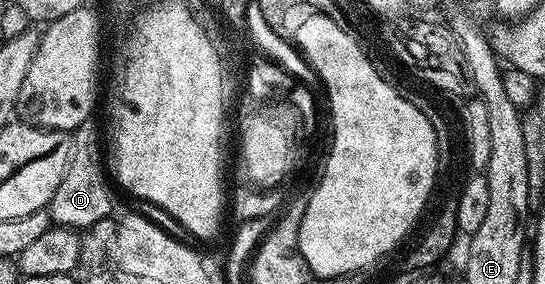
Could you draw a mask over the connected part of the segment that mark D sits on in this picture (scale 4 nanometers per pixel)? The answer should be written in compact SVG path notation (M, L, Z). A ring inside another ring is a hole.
M94 119L86 120L72 133L72 148L69 166L61 178L61 186L57 186L57 194L53 194L49 205L52 221L60 228L74 228L76 230L90 230L97 222L112 215L111 192L107 189L107 180L103 177L101 164L101 138L99 128Z

